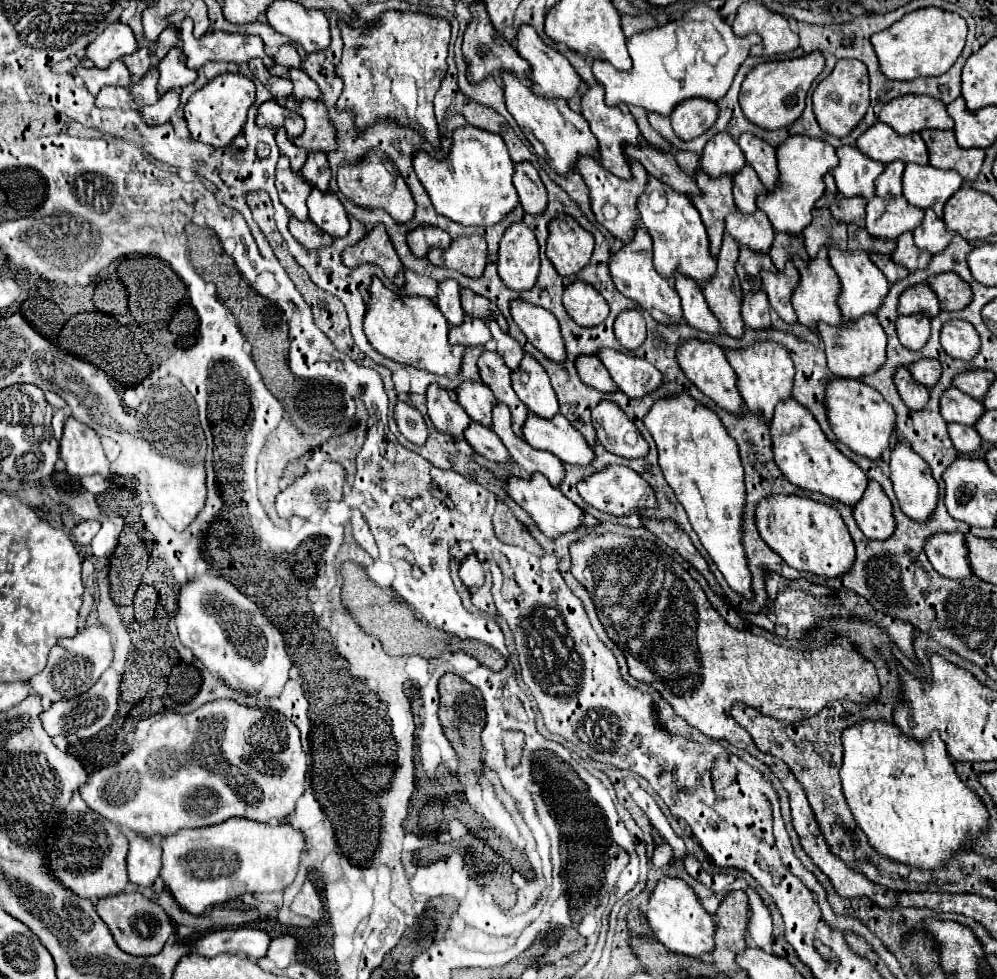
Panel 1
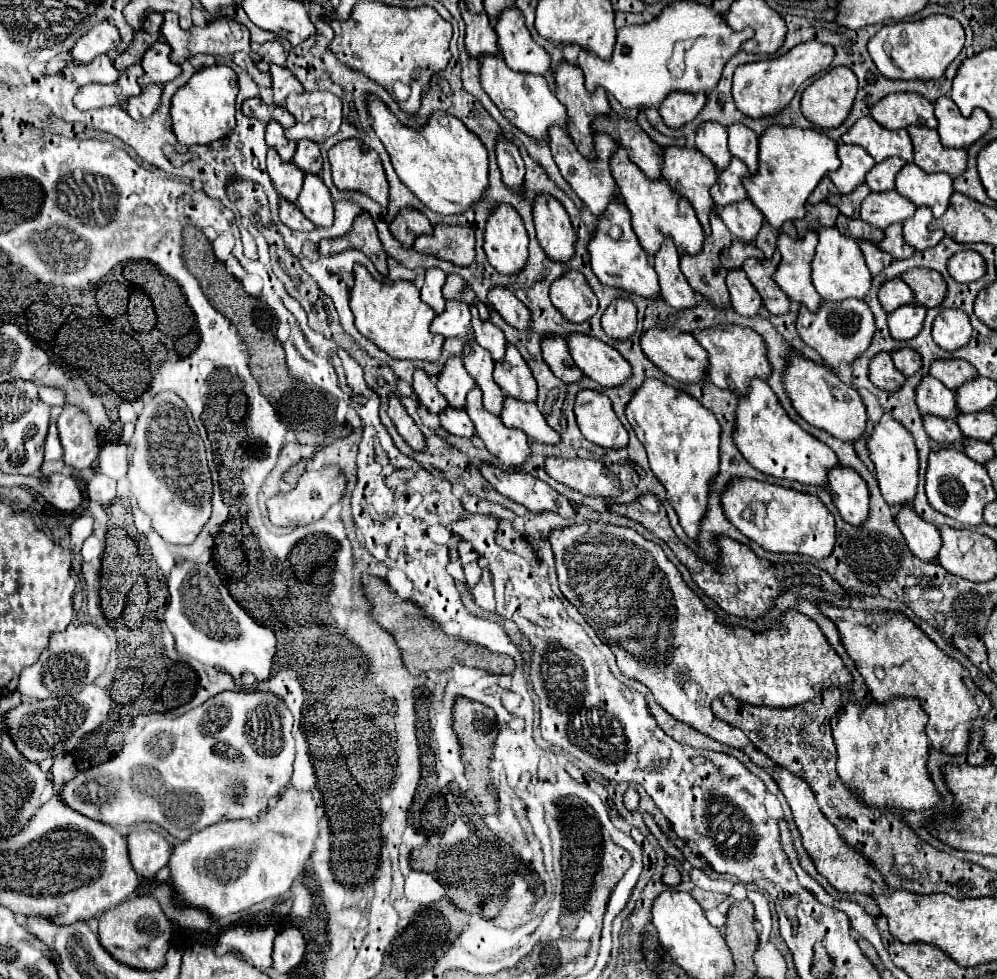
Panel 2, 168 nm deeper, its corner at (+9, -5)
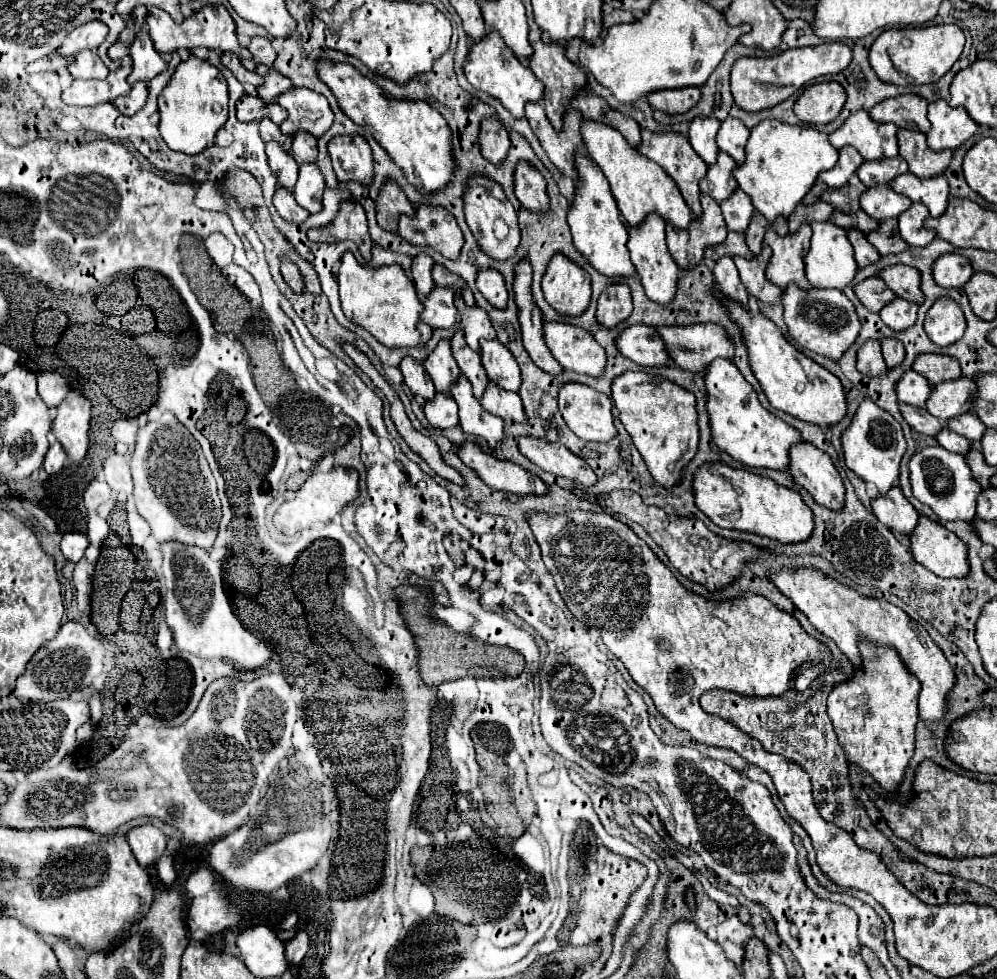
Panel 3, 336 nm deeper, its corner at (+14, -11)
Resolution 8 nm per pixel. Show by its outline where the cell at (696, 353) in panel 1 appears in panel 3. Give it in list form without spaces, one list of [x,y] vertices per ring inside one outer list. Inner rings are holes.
[[[632,325],[618,337],[618,349],[626,359],[644,367],[666,367],[670,353],[654,327]]]

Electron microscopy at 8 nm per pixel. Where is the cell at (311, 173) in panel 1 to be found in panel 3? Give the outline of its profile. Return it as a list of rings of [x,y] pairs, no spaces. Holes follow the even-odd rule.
[[[304,131],[294,135],[294,143],[292,143],[292,155],[296,159],[298,165],[304,163],[314,163],[318,157],[318,149],[316,149],[316,139]]]

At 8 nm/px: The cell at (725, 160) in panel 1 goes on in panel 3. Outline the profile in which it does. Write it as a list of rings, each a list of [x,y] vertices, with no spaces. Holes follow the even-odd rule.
[[[698,117],[690,123],[690,145],[704,159],[706,165],[714,165],[718,157],[716,133],[720,129],[720,121],[714,117]]]

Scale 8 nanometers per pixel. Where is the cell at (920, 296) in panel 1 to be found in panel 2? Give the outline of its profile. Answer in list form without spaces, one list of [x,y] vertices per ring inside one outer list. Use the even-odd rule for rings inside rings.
[[[899,277],[887,279],[887,281],[879,287],[877,297],[879,297],[881,307],[883,307],[887,313],[895,311],[895,309],[901,307],[901,305],[907,305],[907,303],[913,303],[913,301],[915,301],[915,297],[913,297],[909,285],[905,285]]]

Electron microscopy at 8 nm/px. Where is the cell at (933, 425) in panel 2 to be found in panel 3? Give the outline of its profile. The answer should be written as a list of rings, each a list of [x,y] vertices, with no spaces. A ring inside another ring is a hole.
[[[900,405],[900,411],[902,411],[906,423],[908,423],[914,431],[918,431],[918,433],[922,433],[922,435],[936,437],[938,431],[944,429],[944,425],[942,425],[938,419],[934,419],[934,415],[930,415],[926,409],[910,407],[910,405]]]

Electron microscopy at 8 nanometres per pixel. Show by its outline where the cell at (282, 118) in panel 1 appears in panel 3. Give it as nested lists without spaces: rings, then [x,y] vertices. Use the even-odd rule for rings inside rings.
[[[244,95],[236,103],[236,117],[240,121],[262,121],[268,117],[276,125],[282,125],[286,121],[286,111],[278,103],[262,103],[258,97]]]

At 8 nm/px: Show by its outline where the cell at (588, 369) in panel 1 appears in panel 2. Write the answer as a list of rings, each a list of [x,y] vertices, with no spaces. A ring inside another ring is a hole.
[[[543,337],[541,339],[541,349],[543,349],[543,359],[547,361],[547,365],[551,367],[551,371],[567,383],[579,381],[579,377],[583,377],[583,373],[579,373],[577,365],[571,361],[571,355],[567,353],[567,343],[563,337]]]

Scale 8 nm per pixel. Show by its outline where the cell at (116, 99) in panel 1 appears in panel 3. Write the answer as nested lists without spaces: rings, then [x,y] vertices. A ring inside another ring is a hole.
[[[112,75],[102,81],[74,81],[70,89],[62,93],[62,101],[66,105],[98,105],[98,103],[112,103],[116,97],[126,95],[126,79],[114,79]]]

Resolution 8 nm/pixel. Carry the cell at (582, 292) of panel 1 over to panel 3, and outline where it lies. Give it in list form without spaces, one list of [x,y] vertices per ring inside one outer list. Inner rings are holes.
[[[558,253],[546,269],[542,291],[544,299],[560,315],[578,317],[590,305],[590,275]]]

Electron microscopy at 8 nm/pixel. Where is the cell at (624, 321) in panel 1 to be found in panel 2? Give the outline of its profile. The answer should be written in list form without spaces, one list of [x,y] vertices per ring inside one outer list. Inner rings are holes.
[[[613,299],[601,317],[603,331],[613,339],[627,339],[637,327],[637,307],[631,299]]]

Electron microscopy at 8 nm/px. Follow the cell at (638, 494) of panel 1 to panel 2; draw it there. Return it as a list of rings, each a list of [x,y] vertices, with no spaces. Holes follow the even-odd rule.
[[[547,457],[543,469],[549,477],[583,495],[619,495],[619,481],[615,481],[615,475],[599,461]]]

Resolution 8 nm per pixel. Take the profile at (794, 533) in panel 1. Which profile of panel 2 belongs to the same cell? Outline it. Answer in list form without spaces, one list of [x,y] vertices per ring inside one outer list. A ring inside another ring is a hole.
[[[735,477],[721,495],[727,521],[771,553],[799,553],[823,559],[835,545],[835,519],[811,493],[801,493],[767,481]]]

